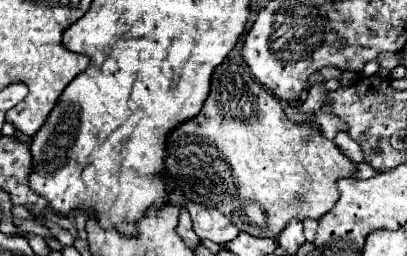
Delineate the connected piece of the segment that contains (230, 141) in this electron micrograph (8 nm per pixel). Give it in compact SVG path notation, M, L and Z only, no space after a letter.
M222 62L216 70L214 70L214 76L212 76L212 90L204 102L204 108L200 110L200 114L184 124L180 124L176 130L172 130L172 134L168 136L168 146L166 146L168 154L166 154L166 178L168 178L168 184L172 186L172 194L170 194L170 204L174 204L176 208L182 208L186 202L198 202L202 206L208 206L208 208L216 208L220 210L226 218L230 218L236 228L240 232L248 232L252 236L268 236L272 240L278 238L278 232L282 232L286 228L286 224L290 220L306 220L306 218L312 218L312 220L320 220L338 200L338 188L336 188L336 182L340 178L354 178L356 176L356 170L358 170L358 164L352 162L350 158L346 158L334 142L326 140L316 124L292 124L282 106L280 106L280 100L276 96L272 96L270 92L266 92L250 74L250 68L242 66L242 64L234 64L234 62Z

